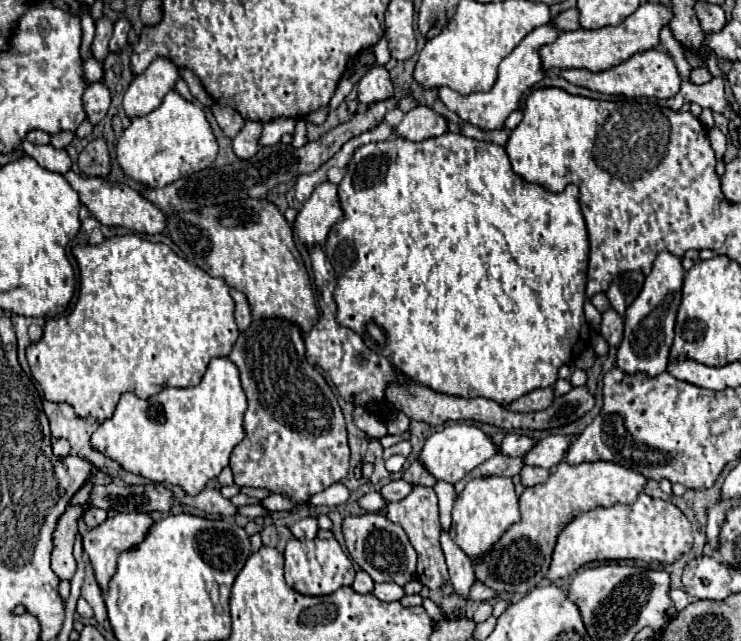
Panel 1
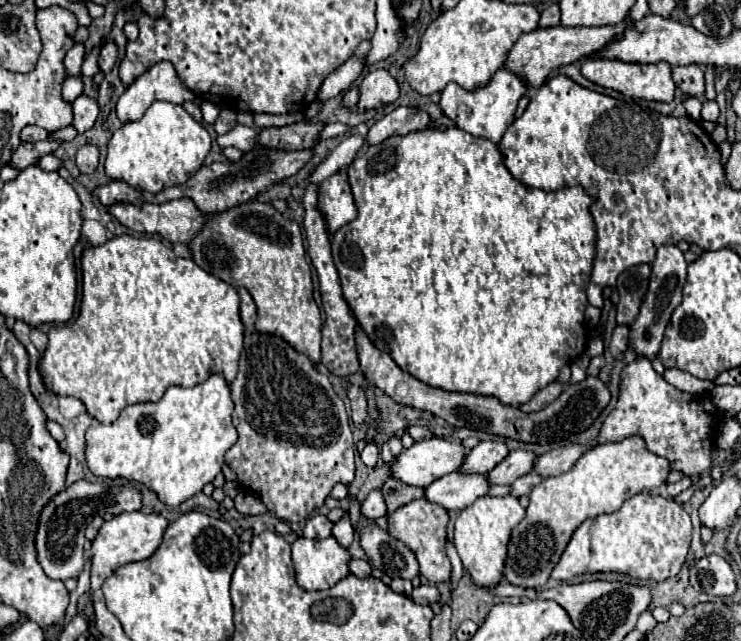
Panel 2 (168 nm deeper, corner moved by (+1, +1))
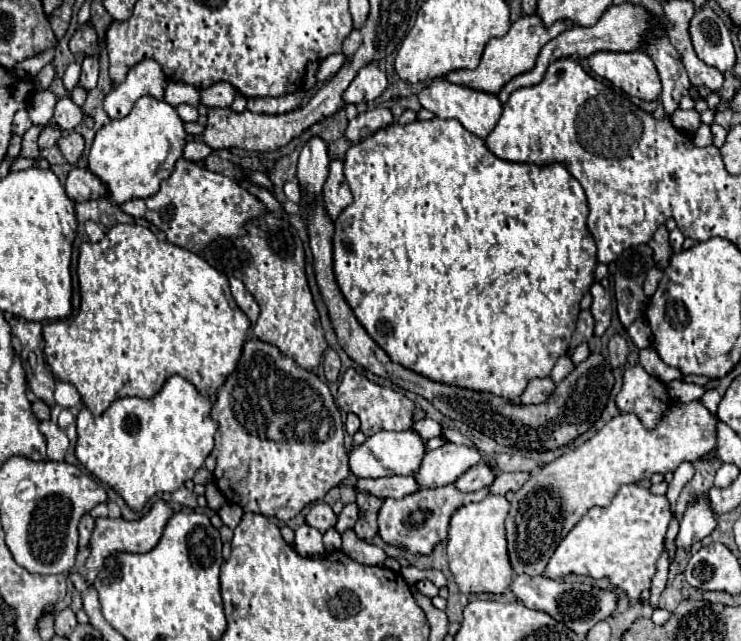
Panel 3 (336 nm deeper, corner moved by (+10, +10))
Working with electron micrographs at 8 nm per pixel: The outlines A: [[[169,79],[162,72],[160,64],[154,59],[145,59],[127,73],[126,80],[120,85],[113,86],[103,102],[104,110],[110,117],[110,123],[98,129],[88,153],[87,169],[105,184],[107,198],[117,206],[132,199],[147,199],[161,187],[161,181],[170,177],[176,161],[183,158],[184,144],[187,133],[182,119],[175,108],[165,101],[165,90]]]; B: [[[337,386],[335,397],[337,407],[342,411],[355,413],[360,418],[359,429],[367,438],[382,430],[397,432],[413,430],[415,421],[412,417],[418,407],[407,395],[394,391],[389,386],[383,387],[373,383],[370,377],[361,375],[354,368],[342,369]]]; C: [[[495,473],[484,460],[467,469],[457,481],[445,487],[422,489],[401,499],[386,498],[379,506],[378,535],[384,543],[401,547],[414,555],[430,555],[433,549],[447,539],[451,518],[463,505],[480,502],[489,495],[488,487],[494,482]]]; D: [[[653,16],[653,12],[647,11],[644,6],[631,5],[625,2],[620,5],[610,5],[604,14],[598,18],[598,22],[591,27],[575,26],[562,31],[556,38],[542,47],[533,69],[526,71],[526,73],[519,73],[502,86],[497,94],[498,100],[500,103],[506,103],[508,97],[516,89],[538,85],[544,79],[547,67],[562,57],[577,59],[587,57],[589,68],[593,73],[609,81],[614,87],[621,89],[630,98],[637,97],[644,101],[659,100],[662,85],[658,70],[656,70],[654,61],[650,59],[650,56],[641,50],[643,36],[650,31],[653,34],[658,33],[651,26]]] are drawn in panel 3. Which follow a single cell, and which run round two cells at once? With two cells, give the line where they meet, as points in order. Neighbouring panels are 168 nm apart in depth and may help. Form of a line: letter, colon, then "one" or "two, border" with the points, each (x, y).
A: two, border (164, 100), (144, 95), (123, 117), (110, 120)
B: one
C: two, border (454, 484), (456, 488), (463, 492), (486, 488)
D: two, border (640, 50), (596, 50), (587, 57)

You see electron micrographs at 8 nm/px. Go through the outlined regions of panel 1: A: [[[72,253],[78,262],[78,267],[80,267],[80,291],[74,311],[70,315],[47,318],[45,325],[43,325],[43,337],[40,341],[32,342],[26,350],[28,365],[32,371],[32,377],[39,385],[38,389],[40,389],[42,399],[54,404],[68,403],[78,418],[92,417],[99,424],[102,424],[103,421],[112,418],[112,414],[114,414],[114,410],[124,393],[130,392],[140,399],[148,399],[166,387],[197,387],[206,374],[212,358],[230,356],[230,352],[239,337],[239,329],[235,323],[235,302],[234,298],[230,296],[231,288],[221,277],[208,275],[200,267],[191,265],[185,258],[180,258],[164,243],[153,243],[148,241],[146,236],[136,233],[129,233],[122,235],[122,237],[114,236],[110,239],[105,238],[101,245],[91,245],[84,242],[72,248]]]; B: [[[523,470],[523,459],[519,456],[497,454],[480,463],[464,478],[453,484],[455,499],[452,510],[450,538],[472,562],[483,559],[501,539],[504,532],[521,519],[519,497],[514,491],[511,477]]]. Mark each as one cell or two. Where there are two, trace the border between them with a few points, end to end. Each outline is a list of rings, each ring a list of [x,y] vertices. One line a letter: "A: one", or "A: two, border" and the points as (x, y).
A: one
B: two, border (510, 478), (507, 475), (485, 475), (482, 478), (472, 478), (458, 496)

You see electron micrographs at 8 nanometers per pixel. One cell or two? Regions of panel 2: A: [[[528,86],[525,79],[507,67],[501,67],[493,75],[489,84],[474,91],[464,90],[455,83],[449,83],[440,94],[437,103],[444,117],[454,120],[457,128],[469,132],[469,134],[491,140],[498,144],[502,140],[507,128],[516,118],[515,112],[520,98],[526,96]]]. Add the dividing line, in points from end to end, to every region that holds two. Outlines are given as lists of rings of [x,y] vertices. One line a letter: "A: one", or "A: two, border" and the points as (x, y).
A: one

